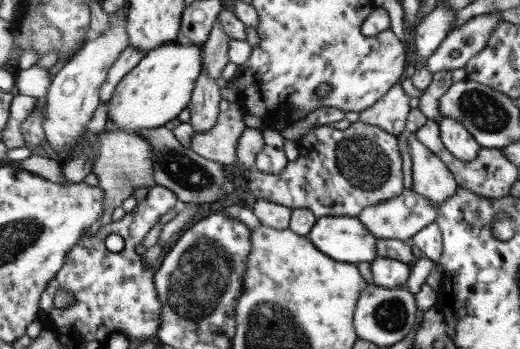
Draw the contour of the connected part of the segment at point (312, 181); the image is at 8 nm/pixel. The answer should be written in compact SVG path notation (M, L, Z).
M360 120L347 129L315 126L299 141L299 157L291 161L281 174L253 170L248 187L257 199L283 204L292 209L309 209L315 217L359 217L364 208L401 196L403 186L403 156L394 133Z

